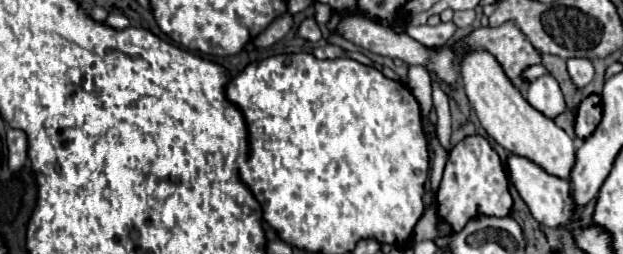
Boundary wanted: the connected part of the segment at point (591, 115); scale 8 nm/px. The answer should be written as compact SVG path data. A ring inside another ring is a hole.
M589 95L581 101L581 105L577 107L577 119L575 119L575 133L581 139L587 139L595 127L599 125L603 115L603 107L601 107L601 97L599 95Z

